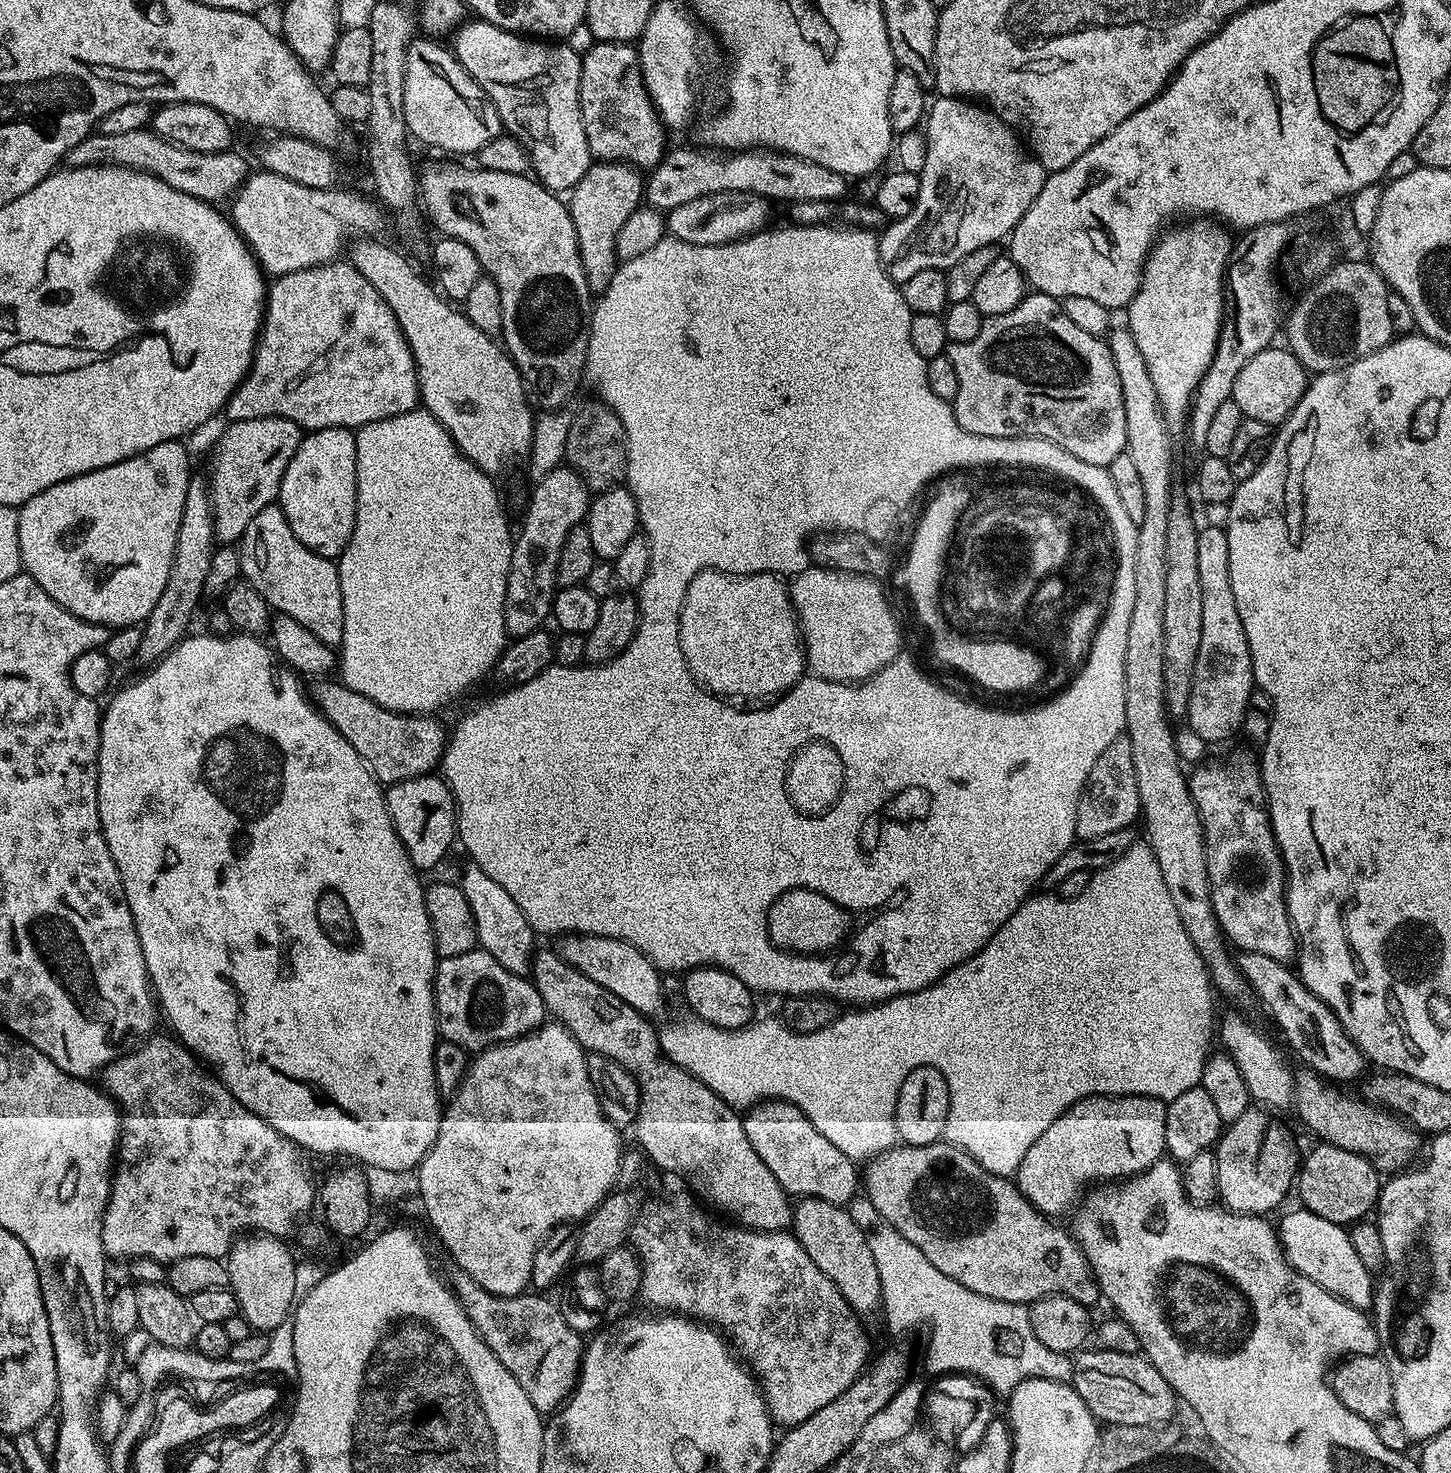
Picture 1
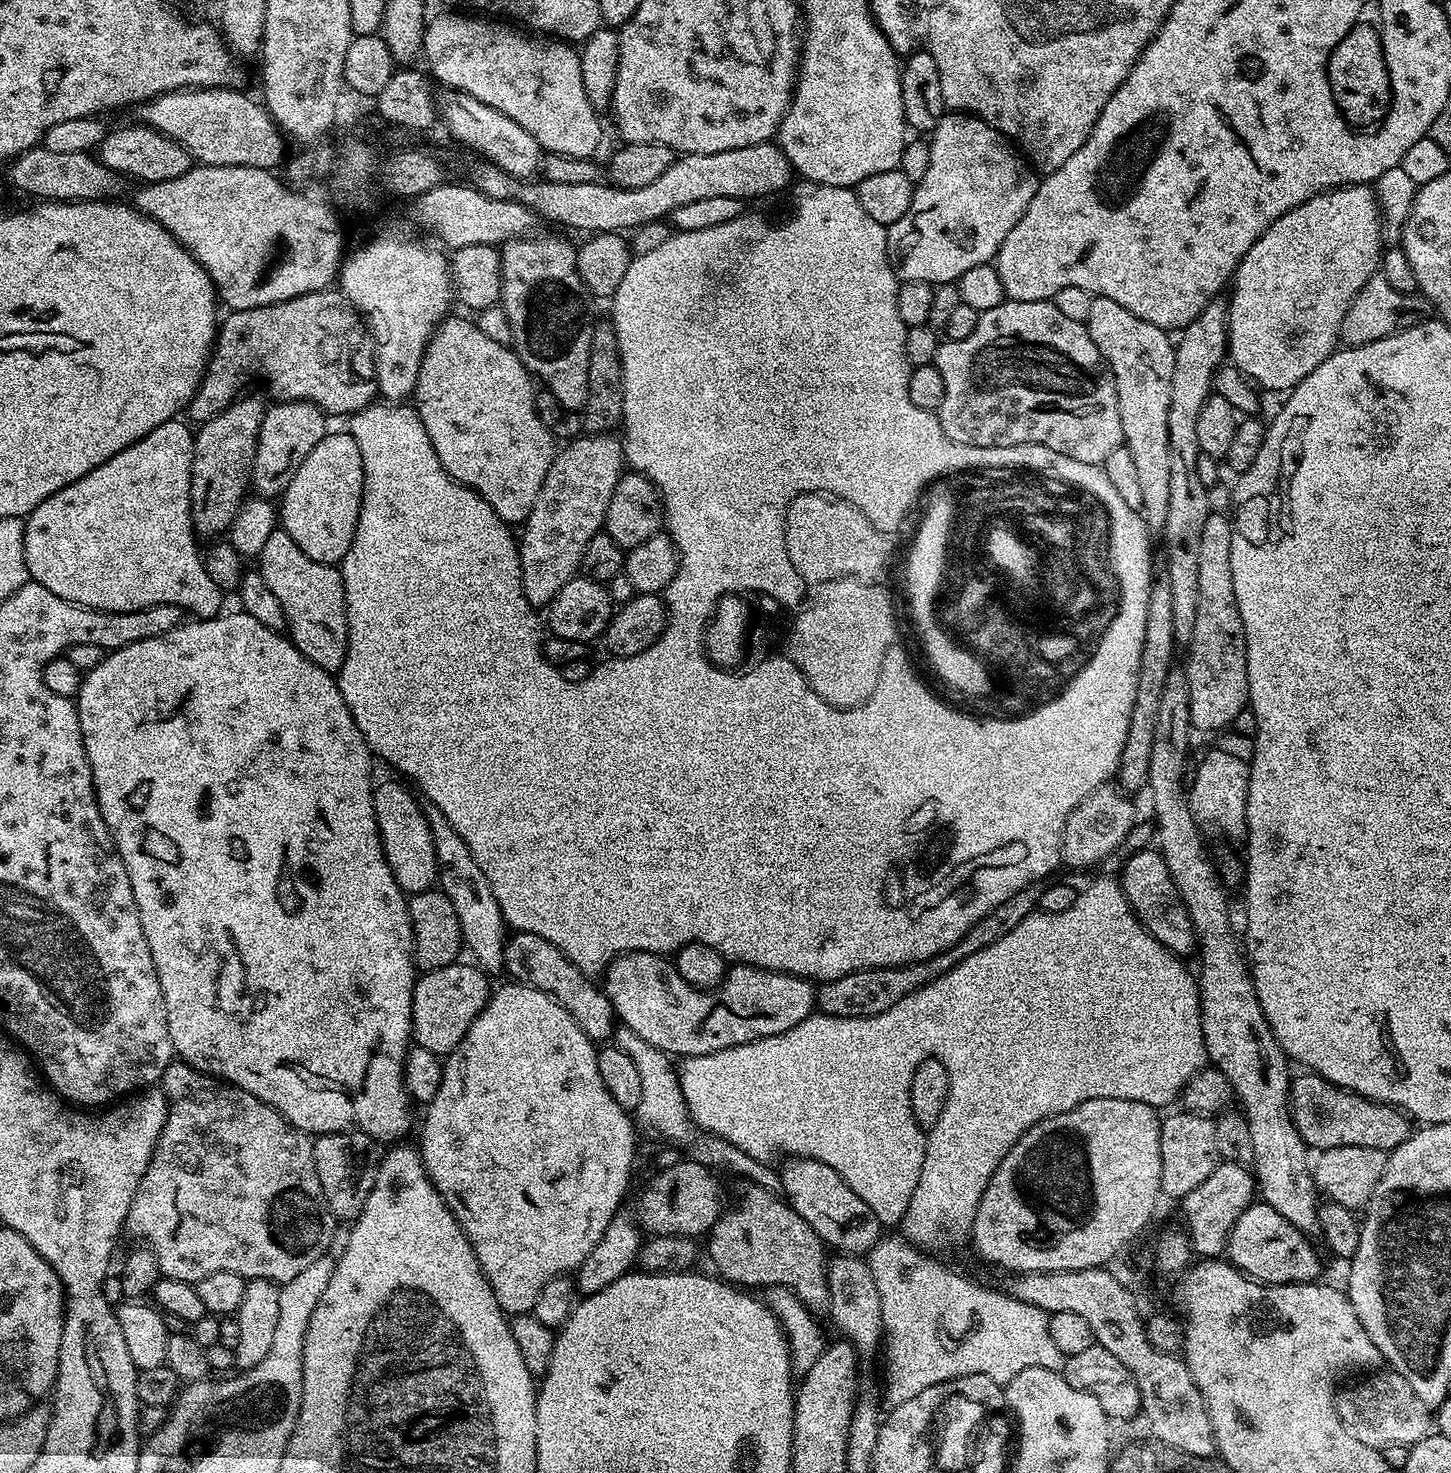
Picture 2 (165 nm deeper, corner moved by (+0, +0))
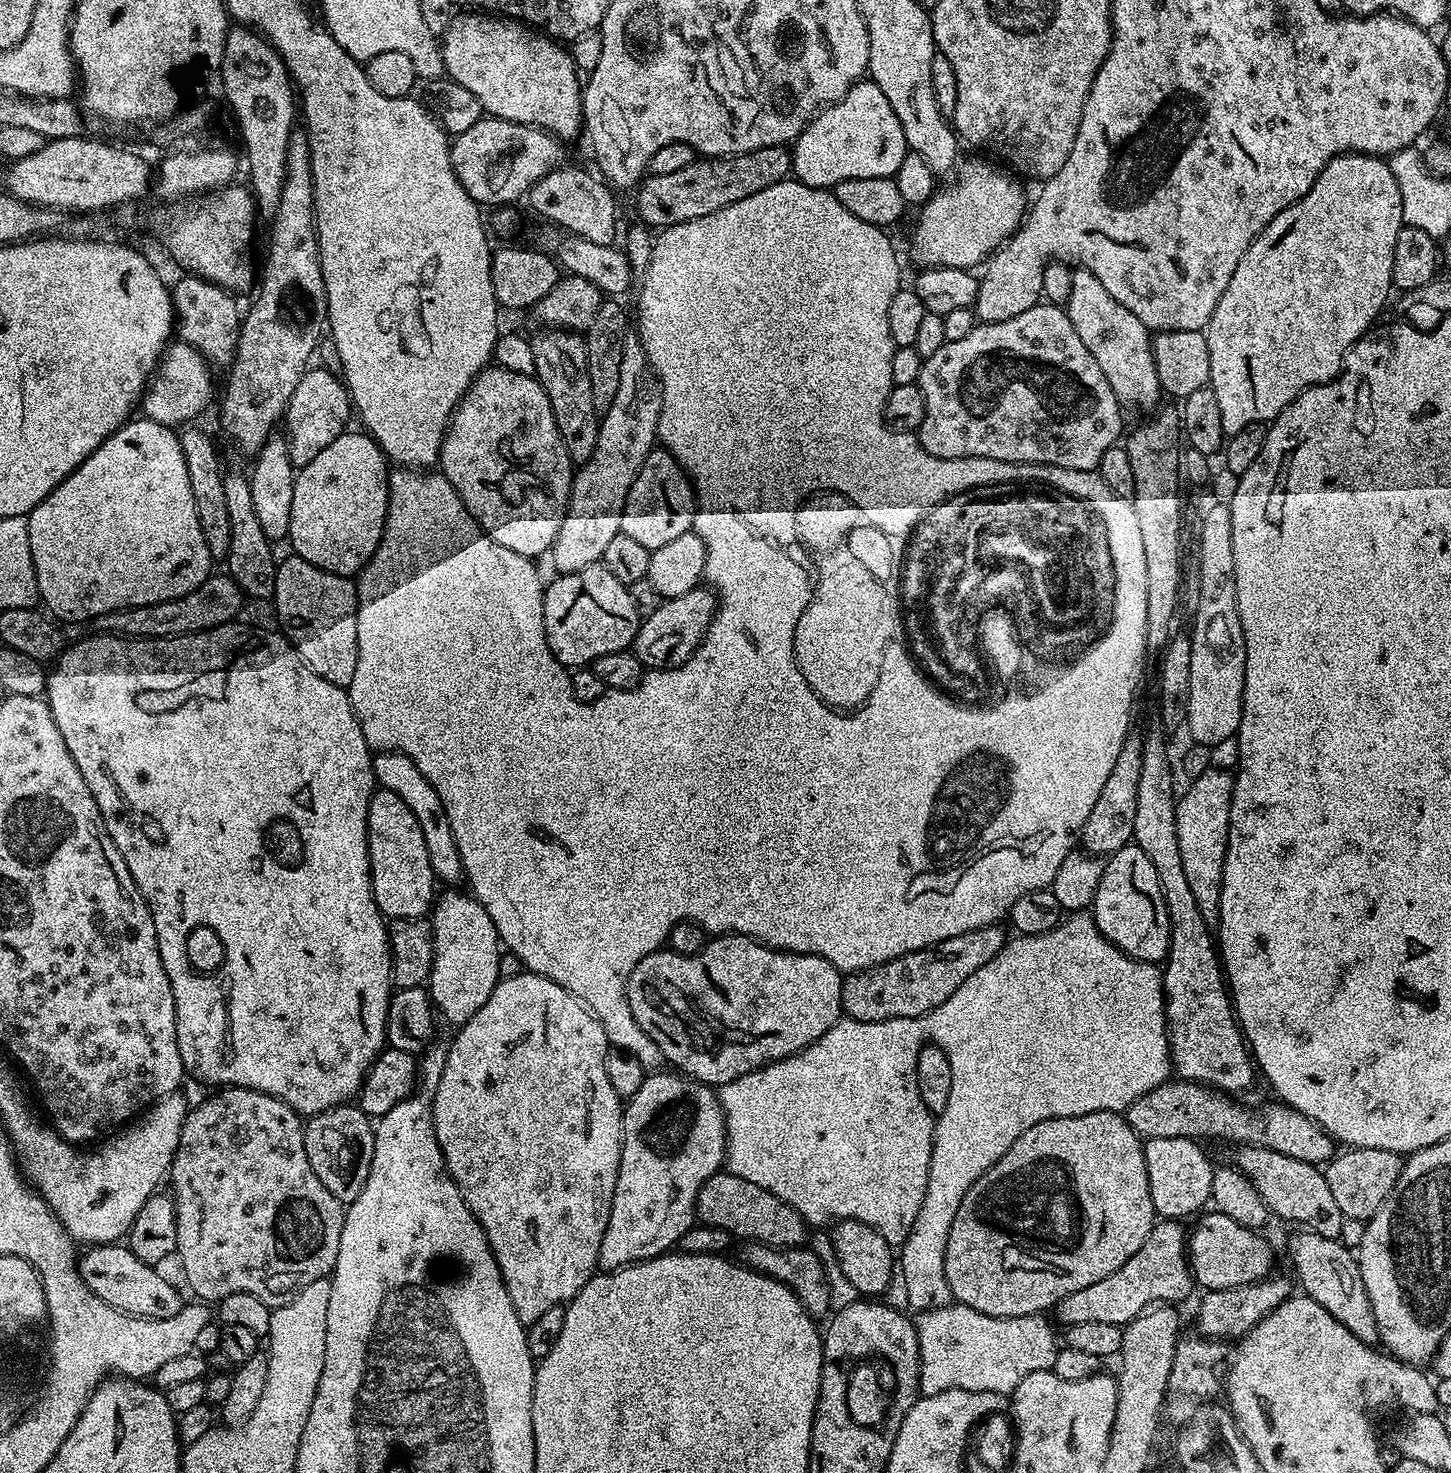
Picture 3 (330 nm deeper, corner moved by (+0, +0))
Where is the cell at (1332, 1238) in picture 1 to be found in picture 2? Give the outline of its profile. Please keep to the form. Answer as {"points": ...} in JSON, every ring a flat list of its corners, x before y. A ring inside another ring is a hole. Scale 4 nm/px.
{"points":[[1263,1202,1252,1203,1234,1222,1228,1235,1226,1259,1233,1268,1262,1284,1316,1282,1320,1276,1320,1256,1309,1237,1295,1228,1278,1210]]}

